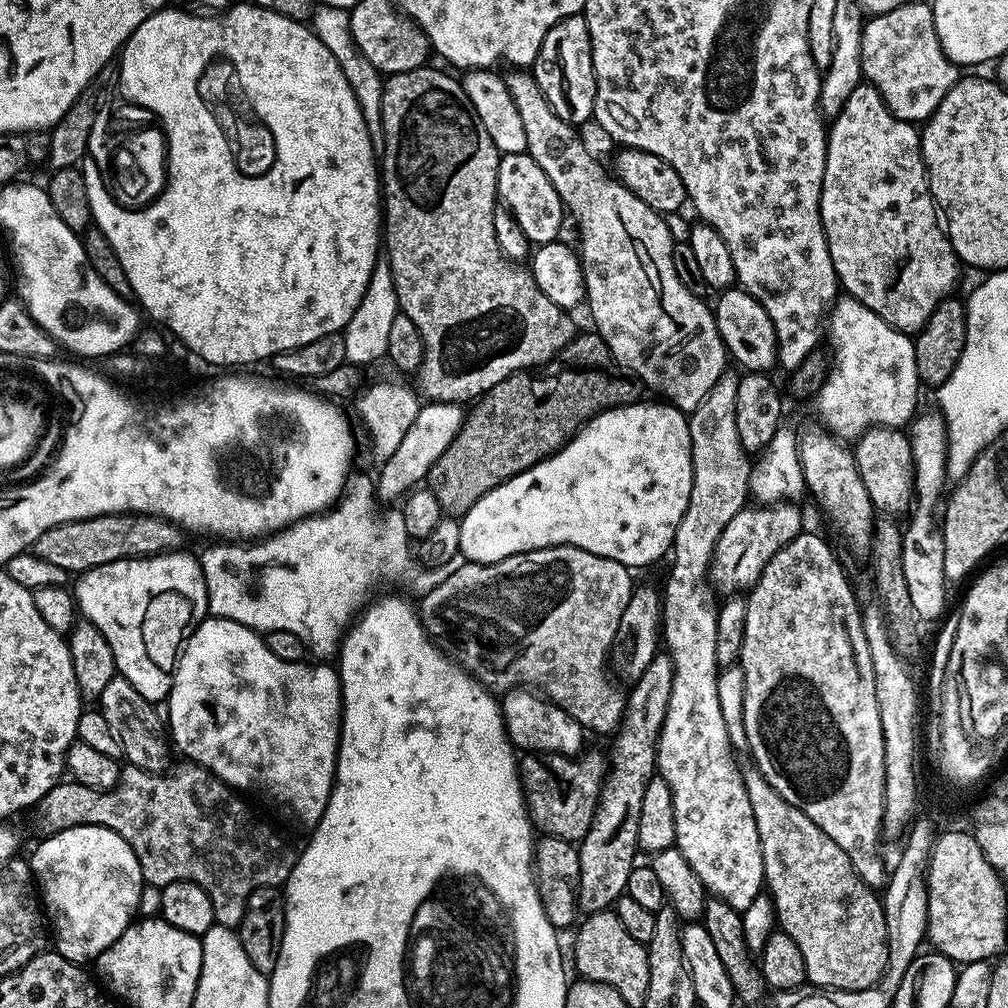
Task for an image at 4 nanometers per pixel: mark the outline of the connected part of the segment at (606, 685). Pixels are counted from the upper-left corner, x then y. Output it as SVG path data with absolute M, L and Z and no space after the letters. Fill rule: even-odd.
M569 544L514 554L493 564L461 565L453 567L450 578L434 590L423 593L424 601L418 604L420 625L429 640L485 688L516 690L527 686L563 708L581 729L611 733L621 719L625 701L622 692L608 681L604 662L606 666L619 614L630 593L624 565Z

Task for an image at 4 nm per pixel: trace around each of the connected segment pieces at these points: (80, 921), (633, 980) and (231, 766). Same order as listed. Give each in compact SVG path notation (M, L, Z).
M79 824L45 835L43 839L32 852L32 876L40 887L40 896L44 899L45 906L53 912L52 928L56 931L55 955L69 962L88 959L91 961L109 948L134 920L132 907L136 904L137 881L134 876L132 881L132 876L128 873L130 860L126 855L126 845L115 832L97 824Z
M606 910L597 911L585 915L585 920L579 921L578 927L580 929L576 932L576 941L572 944L572 960L576 963L576 976L590 980L593 984L603 984L615 990L621 997L629 998L628 996L637 995L638 985L642 980L642 964L640 968L640 952L638 949L637 941L633 940L619 923L615 917Z
M207 618L196 629L191 629L190 635L183 641L184 653L179 653L171 673L172 687L168 689L166 707L168 707L168 732L172 735L172 744L181 752L185 761L191 762L207 772L211 772L216 779L233 790L249 788L252 792L264 792L266 799L272 803L272 808L284 820L292 824L315 825L324 813L324 806L328 801L328 793L332 790L334 779L334 765L336 750L334 747L334 713L338 708L338 676L335 671L327 668L327 663L320 662L315 668L312 664L295 660L280 660L270 654L264 646L263 639L250 628L243 628L233 620Z

